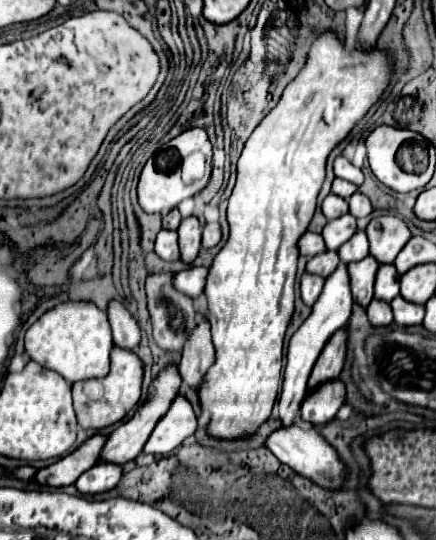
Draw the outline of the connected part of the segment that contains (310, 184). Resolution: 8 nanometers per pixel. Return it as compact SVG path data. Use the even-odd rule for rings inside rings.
M322 33L318 35L318 39L314 41L314 47L310 49L310 55L308 55L308 63L306 67L298 73L298 77L290 83L290 87L286 87L286 91L282 93L278 105L264 117L264 121L254 129L254 133L250 135L250 139L246 141L244 145L244 151L238 159L238 179L236 179L236 187L232 191L232 197L228 201L228 223L230 223L230 237L224 245L224 249L214 257L212 261L212 267L210 267L210 275L208 275L208 281L206 281L206 297L208 297L208 319L210 319L210 325L212 325L212 341L214 341L214 347L216 347L216 361L212 363L212 367L206 371L206 379L202 379L202 385L198 389L198 399L200 399L200 407L204 411L210 413L210 421L208 421L208 435L210 437L216 437L216 439L224 439L224 441L232 441L232 439L244 439L244 437L250 437L254 435L260 425L270 417L272 413L272 407L274 407L274 401L278 397L278 389L280 389L280 381L282 381L282 341L284 341L284 333L286 333L286 327L288 327L288 321L294 313L294 277L296 277L296 261L298 261L298 239L302 237L302 233L308 229L308 223L314 215L314 209L316 209L316 197L318 197L318 191L322 187L322 179L324 179L324 165L326 165L326 159L330 155L330 151L350 133L350 129L368 113L368 109L378 101L378 97L382 95L382 91L386 89L388 85L388 79L390 79L390 71L392 71L392 65L390 65L390 59L384 51L376 49L376 51L370 51L370 53L362 53L362 51L356 51L356 49L346 49L338 37L334 33ZM334 99L340 99L342 105L338 107L338 113L336 113L336 119L334 123L330 125L324 125L322 123L322 115L326 111L326 107L334 101Z

